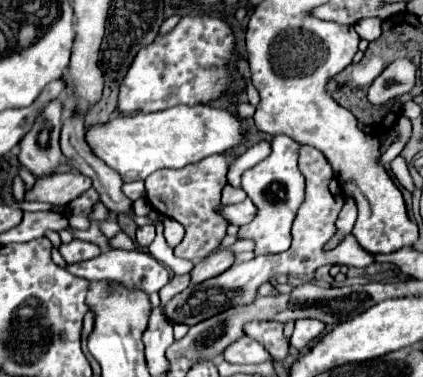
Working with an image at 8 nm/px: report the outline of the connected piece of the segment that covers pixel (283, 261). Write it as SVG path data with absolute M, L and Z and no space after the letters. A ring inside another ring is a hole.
M302 146L300 148L300 172L306 178L306 194L304 194L304 202L300 204L294 224L292 224L292 246L290 250L282 252L282 254L268 254L268 256L256 256L250 262L240 262L234 264L232 268L228 268L224 274L210 278L202 284L192 284L188 286L184 292L176 294L162 310L166 314L166 318L170 322L178 322L178 324L186 324L186 326L194 326L230 306L240 306L240 304L250 304L256 298L256 290L260 284L268 282L270 278L276 278L278 274L286 274L286 276L310 276L314 274L316 268L324 266L324 264L346 264L346 266L354 266L354 268L366 268L374 262L374 256L370 256L364 248L360 248L360 244L354 240L354 236L346 236L342 240L342 244L332 250L332 252L324 252L324 244L336 234L336 218L340 208L344 206L344 190L332 170L332 166L328 164L328 160L324 158L322 152L318 152L312 146Z

